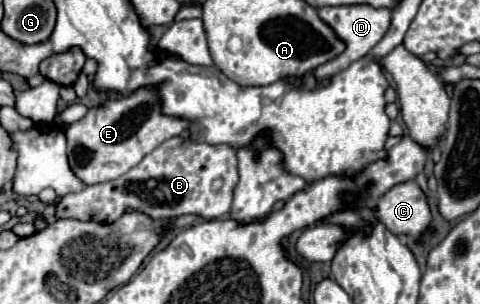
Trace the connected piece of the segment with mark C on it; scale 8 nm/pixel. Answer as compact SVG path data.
M414 180L396 184L390 192L386 192L386 196L380 196L372 214L392 234L412 236L422 234L432 218L426 196Z

